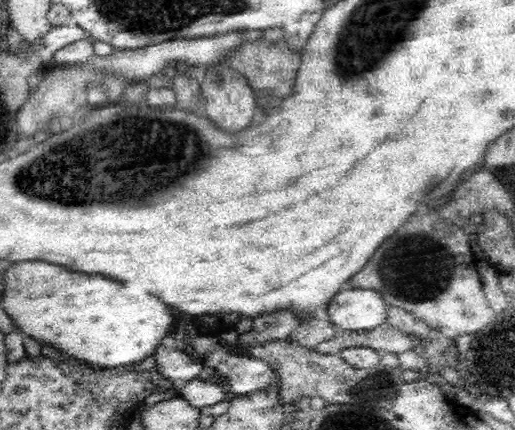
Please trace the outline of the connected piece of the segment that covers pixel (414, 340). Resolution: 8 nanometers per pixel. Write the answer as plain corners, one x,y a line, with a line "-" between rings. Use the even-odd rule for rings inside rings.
387,321
377,325
374,329
364,330
363,332
340,332
336,333
311,347
311,351
319,353
320,355
334,355
339,354
343,349
351,347
365,347
376,351
380,356
390,353
390,355
402,355
406,351
414,351
418,347
426,347
429,341
422,335
415,335
414,333
400,331
398,328
390,325

